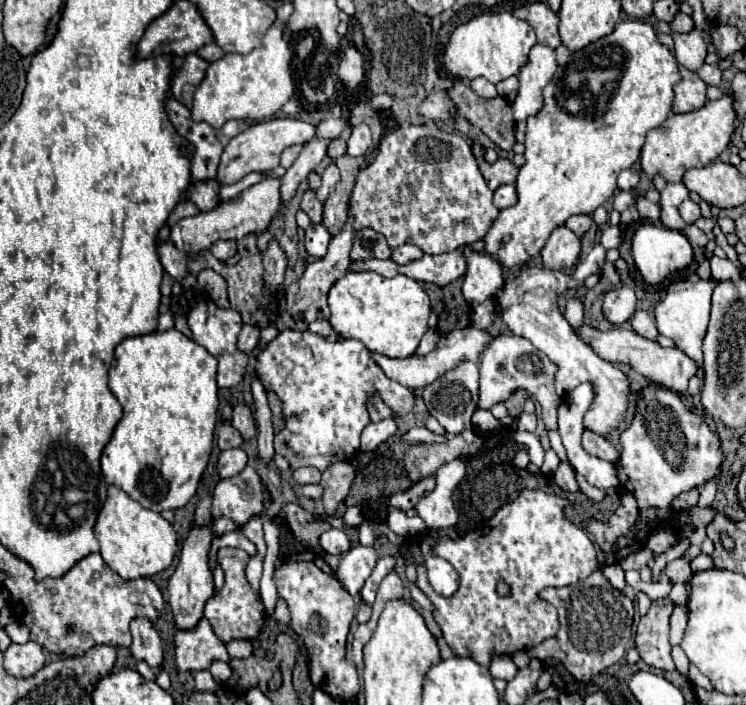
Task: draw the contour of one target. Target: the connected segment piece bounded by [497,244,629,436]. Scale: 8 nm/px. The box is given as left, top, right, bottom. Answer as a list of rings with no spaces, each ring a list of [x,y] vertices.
[[[595,244],[591,252],[579,262],[579,266],[573,268],[573,270],[575,270],[573,274],[567,276],[567,274],[563,274],[563,272],[551,272],[551,270],[547,270],[547,268],[533,268],[533,266],[529,266],[529,268],[523,268],[523,270],[519,272],[519,278],[507,278],[507,280],[505,280],[505,288],[503,288],[501,294],[497,296],[497,302],[499,302],[499,306],[501,306],[501,318],[503,318],[503,322],[507,324],[507,328],[509,328],[513,334],[531,340],[531,342],[535,344],[535,348],[539,348],[541,352],[545,352],[545,354],[559,366],[557,374],[555,374],[555,386],[557,386],[557,395],[559,397],[562,398],[565,394],[569,394],[569,392],[571,392],[575,386],[579,386],[581,382],[591,382],[591,384],[595,386],[597,392],[595,392],[595,400],[593,400],[593,404],[591,404],[591,408],[589,408],[589,412],[587,412],[587,416],[585,416],[585,428],[587,428],[587,430],[593,430],[593,432],[599,434],[599,436],[607,436],[609,432],[621,428],[621,424],[627,420],[629,382],[627,382],[627,378],[625,378],[625,374],[623,374],[621,370],[617,370],[611,362],[601,360],[599,356],[595,356],[595,352],[593,352],[587,344],[583,344],[583,340],[579,340],[579,338],[575,336],[571,324],[563,318],[563,314],[561,314],[561,310],[559,310],[559,296],[561,296],[567,288],[571,290],[571,288],[583,286],[583,282],[585,282],[585,278],[587,278],[589,274],[601,270],[603,262],[605,262],[605,248],[603,248],[601,244]]]

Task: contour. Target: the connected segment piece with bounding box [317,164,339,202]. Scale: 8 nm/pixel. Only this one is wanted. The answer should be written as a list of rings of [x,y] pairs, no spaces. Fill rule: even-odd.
[[[331,164],[331,166],[327,166],[327,170],[323,172],[323,184],[321,184],[321,188],[317,190],[317,200],[319,202],[325,202],[327,200],[327,196],[335,190],[335,184],[339,182],[339,168],[335,166],[335,164]]]

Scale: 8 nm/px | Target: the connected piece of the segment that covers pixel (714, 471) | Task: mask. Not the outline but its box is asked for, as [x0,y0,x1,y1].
[617,382,723,508]

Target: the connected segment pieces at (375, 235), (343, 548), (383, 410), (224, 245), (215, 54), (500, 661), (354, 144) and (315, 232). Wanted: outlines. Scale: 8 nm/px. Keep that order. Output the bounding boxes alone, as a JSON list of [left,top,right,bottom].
[[351,228,391,260],[319,528,351,556],[367,398,393,422],[211,240,237,260],[197,42,225,62],[489,656,517,680],[347,124,371,156],[305,224,331,258]]

